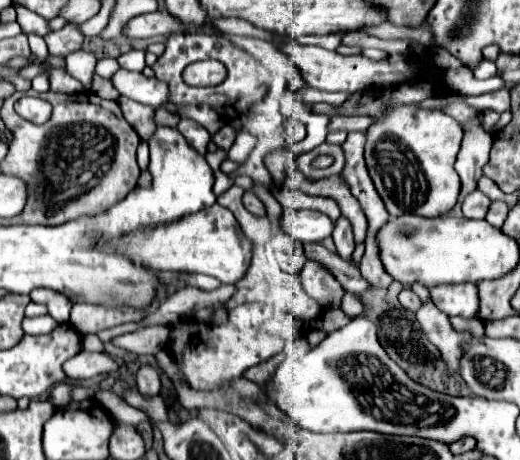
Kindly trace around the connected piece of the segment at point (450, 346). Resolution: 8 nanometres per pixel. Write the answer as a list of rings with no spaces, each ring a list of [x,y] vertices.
[[[432,299],[422,303],[420,311],[416,313],[416,319],[422,327],[422,331],[428,335],[428,339],[440,349],[444,363],[450,371],[458,371],[458,359],[462,355],[462,343],[468,341],[470,333],[458,333],[452,325],[448,315],[444,315]]]

